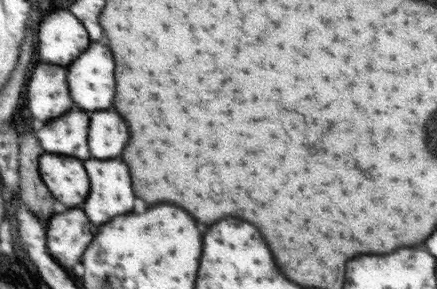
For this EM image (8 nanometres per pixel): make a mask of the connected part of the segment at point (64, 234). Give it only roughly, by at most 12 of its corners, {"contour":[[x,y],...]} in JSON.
{"contour":[[83,209],[55,215],[51,253],[75,267],[87,253],[97,225]]}

